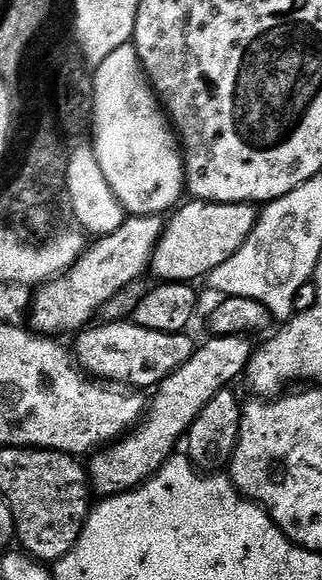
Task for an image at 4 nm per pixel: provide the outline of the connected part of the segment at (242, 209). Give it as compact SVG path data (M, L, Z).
M195 199L188 203L182 203L168 217L165 232L157 244L151 272L158 276L158 281L196 282L200 276L201 279L208 277L215 266L223 266L223 262L231 259L249 241L259 219L258 209L252 203L208 204L206 200Z

